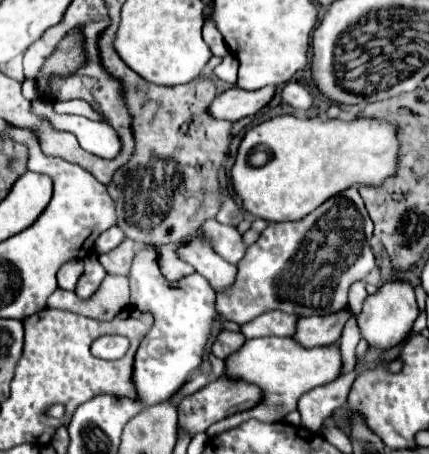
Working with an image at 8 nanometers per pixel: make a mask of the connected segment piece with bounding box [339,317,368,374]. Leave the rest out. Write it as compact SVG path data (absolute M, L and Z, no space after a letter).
M351 317L346 322L339 340L343 357L343 368L341 374L353 370L356 365L356 358L363 358L365 356L368 349L368 342L366 342L364 338L360 339L361 335L357 326L356 318Z

